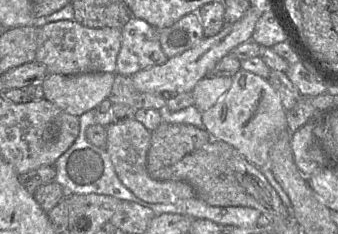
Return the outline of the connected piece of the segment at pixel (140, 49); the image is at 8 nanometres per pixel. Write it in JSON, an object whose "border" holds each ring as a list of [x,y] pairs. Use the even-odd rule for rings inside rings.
{"border":[[[132,17],[121,29],[116,73],[132,76],[164,64],[168,58],[162,50],[159,31],[145,20]]]}

